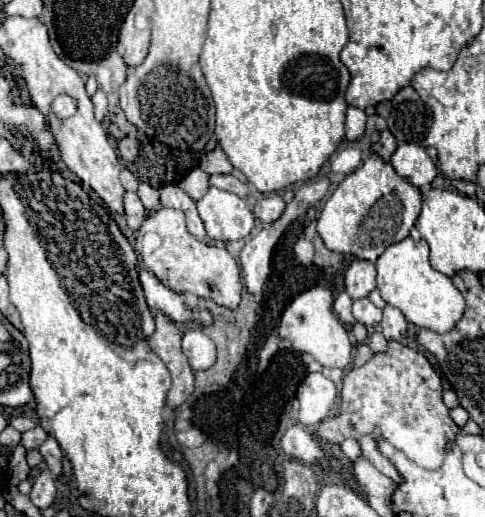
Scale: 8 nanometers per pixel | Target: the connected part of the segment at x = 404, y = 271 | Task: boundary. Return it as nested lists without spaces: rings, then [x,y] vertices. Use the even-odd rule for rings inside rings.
[[[406,237],[404,241],[390,245],[376,261],[376,283],[382,299],[388,305],[398,307],[410,323],[434,333],[446,333],[454,329],[456,323],[462,319],[466,303],[462,299],[462,293],[452,285],[450,277],[430,267],[428,253],[430,251],[424,239],[414,241],[412,237]]]

